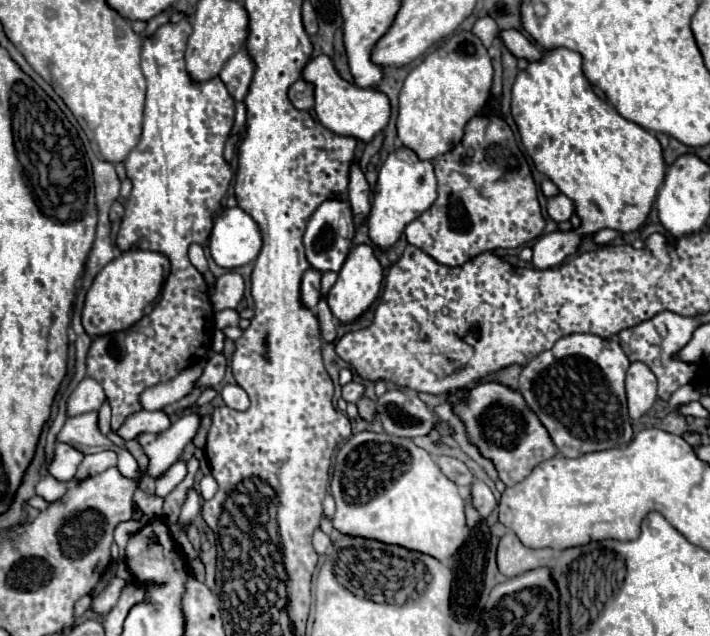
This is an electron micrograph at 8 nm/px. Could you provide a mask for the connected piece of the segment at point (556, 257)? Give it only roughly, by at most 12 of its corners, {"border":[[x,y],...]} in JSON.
{"border":[[581,55],[529,63],[511,113],[581,225],[547,233],[549,269],[599,229],[643,227],[661,143],[593,93]]}

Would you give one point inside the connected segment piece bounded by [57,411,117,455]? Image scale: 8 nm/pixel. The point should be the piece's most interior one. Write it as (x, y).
(82, 432)

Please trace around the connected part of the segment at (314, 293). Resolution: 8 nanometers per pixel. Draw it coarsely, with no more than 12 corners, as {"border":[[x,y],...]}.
{"border":[[311,267],[301,281],[301,301],[315,309],[321,295],[321,271]]}

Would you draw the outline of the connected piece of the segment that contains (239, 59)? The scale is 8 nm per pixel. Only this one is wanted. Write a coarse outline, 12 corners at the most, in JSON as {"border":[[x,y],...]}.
{"border":[[247,51],[235,53],[219,73],[229,95],[243,101],[253,75]]}

